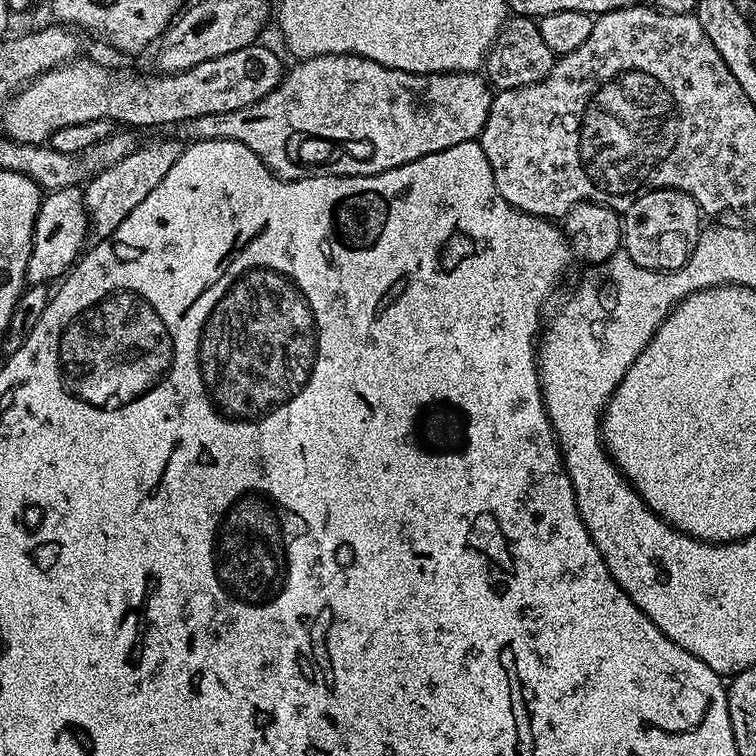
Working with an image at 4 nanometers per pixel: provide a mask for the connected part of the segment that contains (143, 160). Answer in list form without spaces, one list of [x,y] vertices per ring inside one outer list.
[[[175,138],[169,140],[148,140],[137,143],[130,155],[122,158],[122,162],[114,162],[106,170],[97,172],[91,180],[83,185],[84,209],[88,212],[90,232],[96,240],[105,240],[122,222],[126,222],[126,214],[134,210],[134,206],[146,199],[150,190],[170,174],[170,166],[178,162],[182,151],[181,141]]]

